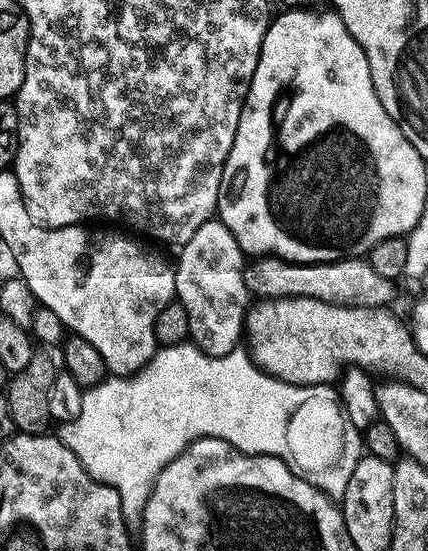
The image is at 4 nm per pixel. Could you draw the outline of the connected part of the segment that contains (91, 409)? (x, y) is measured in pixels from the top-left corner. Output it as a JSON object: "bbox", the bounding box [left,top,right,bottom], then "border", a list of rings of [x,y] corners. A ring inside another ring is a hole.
{"bbox":[59,343,351,523],"border":[[[192,343],[158,348],[152,359],[130,378],[109,375],[106,376],[105,380],[98,381],[96,385],[88,386],[81,394],[81,413],[75,415],[75,419],[64,422],[60,429],[59,436],[62,443],[71,447],[71,451],[75,451],[75,455],[83,463],[85,470],[95,480],[102,481],[104,485],[109,485],[115,491],[119,491],[121,510],[126,522],[129,523],[140,522],[141,513],[145,509],[153,480],[156,479],[161,468],[171,459],[179,456],[192,441],[199,437],[222,437],[228,445],[234,445],[241,453],[261,453],[265,457],[278,457],[283,463],[287,463],[291,467],[296,466],[302,474],[313,475],[309,473],[325,473],[328,469],[335,468],[344,459],[345,436],[351,433],[349,420],[345,418],[345,410],[341,408],[338,390],[332,384],[292,385],[279,380],[277,377],[272,377],[270,373],[260,369],[257,362],[251,359],[250,354],[244,348],[236,347],[222,357],[212,357]]]}

